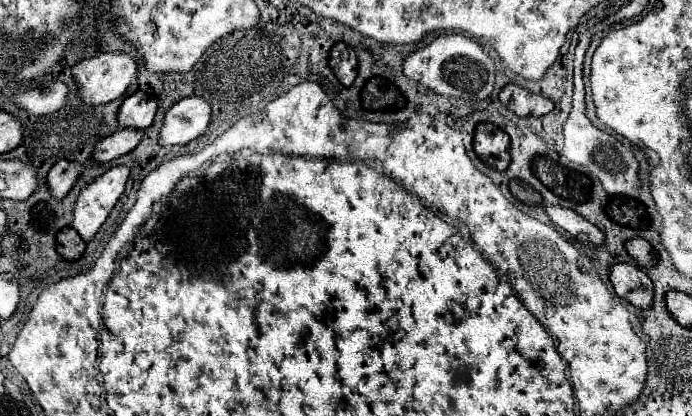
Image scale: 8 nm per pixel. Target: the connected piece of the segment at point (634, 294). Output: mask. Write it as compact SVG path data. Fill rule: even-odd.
M620 262L610 268L610 282L616 290L616 294L628 302L632 302L638 308L648 308L652 304L654 284L646 276L642 268L636 264Z

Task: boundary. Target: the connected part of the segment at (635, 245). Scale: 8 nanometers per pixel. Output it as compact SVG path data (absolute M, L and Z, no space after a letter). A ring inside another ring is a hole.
M632 238L632 240L628 240L628 242L624 244L624 248L626 248L626 252L628 252L642 268L656 264L656 262L654 262L654 254L652 254L652 244L650 244L648 240Z

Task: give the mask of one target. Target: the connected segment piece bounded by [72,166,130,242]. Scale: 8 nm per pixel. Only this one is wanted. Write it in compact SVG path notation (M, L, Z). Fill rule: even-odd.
M114 166L80 192L74 206L72 228L78 230L82 240L92 240L100 226L106 222L110 210L126 188L128 174L128 166Z

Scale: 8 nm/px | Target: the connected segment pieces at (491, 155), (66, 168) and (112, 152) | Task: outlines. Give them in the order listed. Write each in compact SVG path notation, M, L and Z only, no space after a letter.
M478 124L474 134L474 152L478 158L496 170L506 170L510 164L510 140L504 130L494 124Z
M58 160L48 172L48 190L52 192L52 196L62 200L74 186L74 182L84 174L84 170L86 170L86 164Z
M124 128L124 130L118 130L116 134L104 138L96 148L94 148L94 154L92 158L96 162L110 162L118 156L124 156L128 152L132 152L140 140L144 136L144 130L130 130L130 128Z

